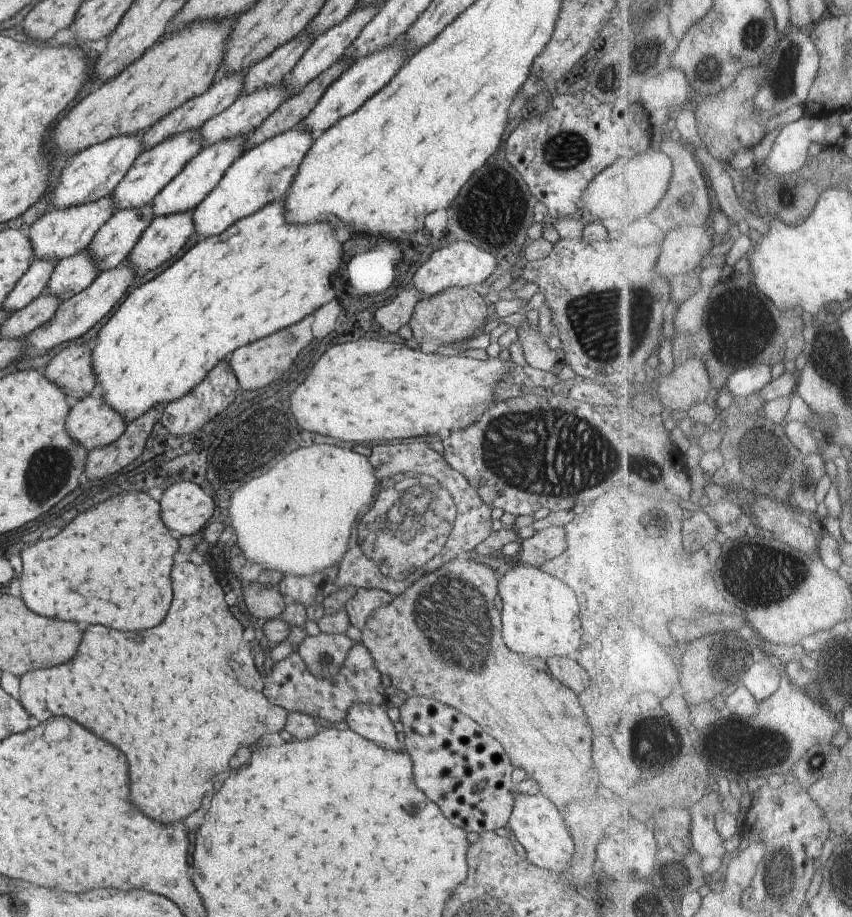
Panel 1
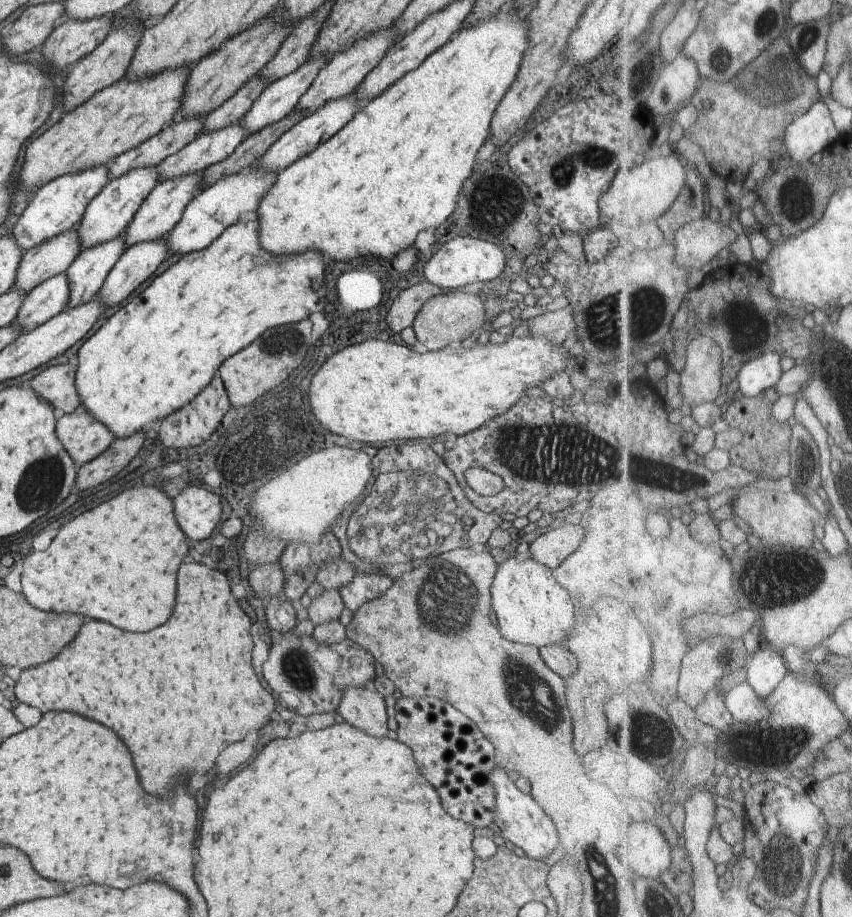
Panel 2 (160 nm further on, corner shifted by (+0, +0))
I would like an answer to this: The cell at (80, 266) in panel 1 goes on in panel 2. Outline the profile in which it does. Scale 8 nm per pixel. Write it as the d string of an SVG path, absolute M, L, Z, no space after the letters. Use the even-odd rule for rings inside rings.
M64 273L44 280L26 294L9 325L18 327L21 333L33 330L65 308L68 294Z

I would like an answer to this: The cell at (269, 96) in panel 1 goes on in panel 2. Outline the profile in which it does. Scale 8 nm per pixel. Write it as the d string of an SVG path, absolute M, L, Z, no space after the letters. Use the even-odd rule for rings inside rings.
M230 124L221 130L199 134L175 154L156 164L159 181L168 181L183 175L200 174L208 166L225 160L231 151L247 136L238 125Z

